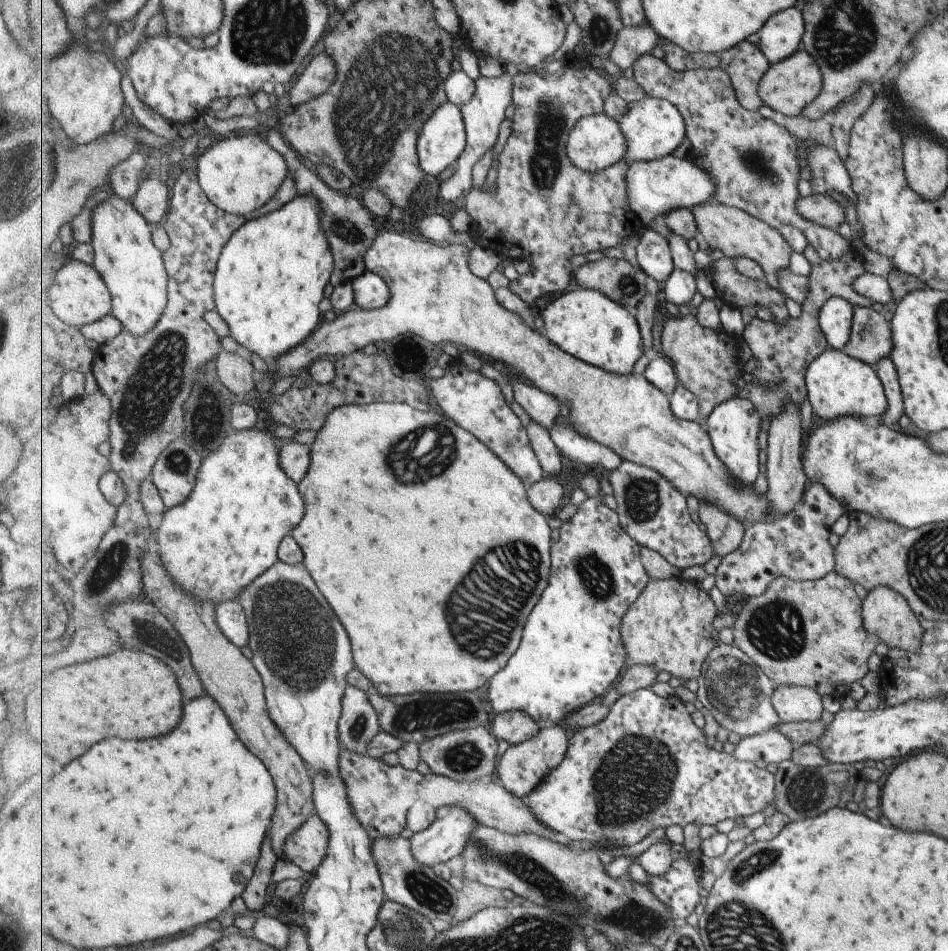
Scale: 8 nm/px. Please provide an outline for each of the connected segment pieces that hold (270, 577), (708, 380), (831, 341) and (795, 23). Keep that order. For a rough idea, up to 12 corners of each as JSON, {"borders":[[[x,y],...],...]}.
{"borders":[[[303,563],[235,601],[271,717],[341,777],[351,640]],[[693,309],[669,316],[663,355],[698,399],[704,425],[735,386],[741,365],[723,330]],[[829,298],[818,326],[828,347],[841,350],[850,337],[851,306]],[[795,7],[775,14],[758,33],[770,65],[799,51],[805,22]]]}

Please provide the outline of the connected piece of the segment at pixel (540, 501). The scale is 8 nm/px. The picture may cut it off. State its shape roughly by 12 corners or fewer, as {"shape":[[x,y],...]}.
{"shape":[[546,476],[528,490],[530,502],[545,515],[562,509],[565,488]]}

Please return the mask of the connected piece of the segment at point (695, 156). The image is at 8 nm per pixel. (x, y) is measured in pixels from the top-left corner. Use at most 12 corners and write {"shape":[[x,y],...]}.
{"shape":[[722,69],[634,77],[685,116],[686,158],[717,203],[799,228],[824,260],[855,253],[803,219],[799,140],[739,103]]}

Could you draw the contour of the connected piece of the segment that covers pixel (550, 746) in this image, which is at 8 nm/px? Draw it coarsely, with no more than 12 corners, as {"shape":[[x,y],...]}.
{"shape":[[562,725],[511,745],[496,779],[527,796],[567,757]]}

